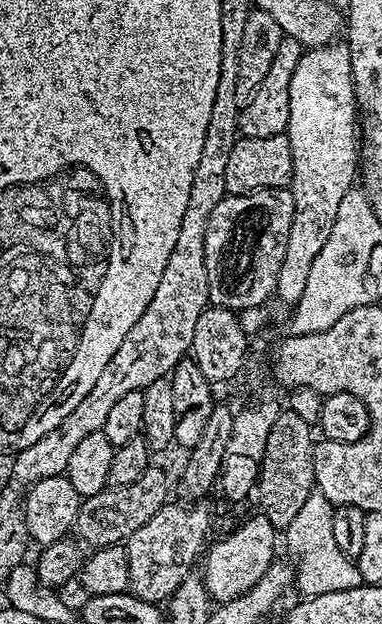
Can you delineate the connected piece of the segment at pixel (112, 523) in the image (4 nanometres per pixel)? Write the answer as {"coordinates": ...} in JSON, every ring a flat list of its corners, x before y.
{"coordinates":[[158,465,148,467,141,477,137,477,137,481,133,481,133,485,106,486,101,493,86,496,80,502,73,528,74,538,91,549,122,544,133,533,137,533,137,529,141,529,141,525,145,525,153,513,160,511,169,502,170,495,167,494,170,491,167,475]]}

